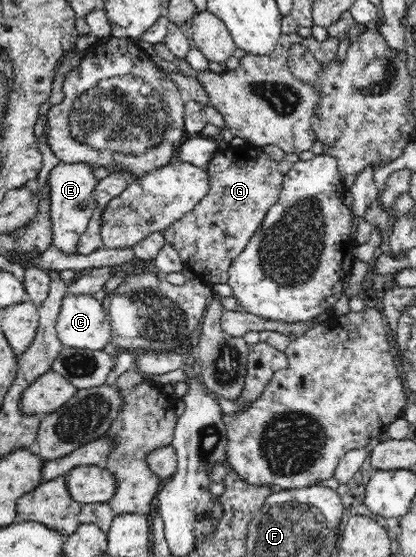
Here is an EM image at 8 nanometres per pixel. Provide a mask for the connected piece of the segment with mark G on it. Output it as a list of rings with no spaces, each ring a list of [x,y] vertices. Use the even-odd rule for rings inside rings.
[[[236,141],[214,154],[207,170],[209,191],[193,210],[163,232],[195,278],[210,286],[227,284],[231,264],[261,228],[271,206],[281,198],[284,175],[277,164],[263,147],[246,141]]]

